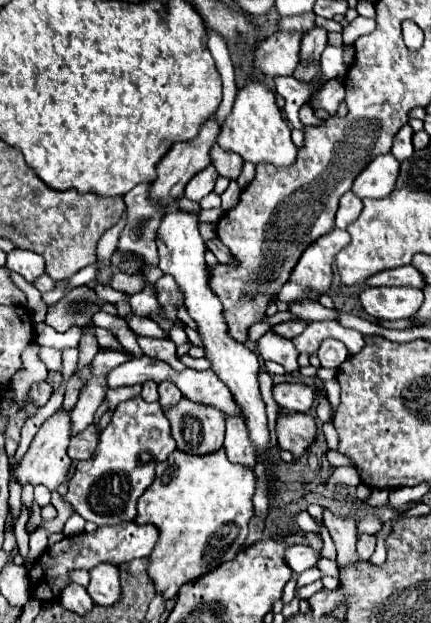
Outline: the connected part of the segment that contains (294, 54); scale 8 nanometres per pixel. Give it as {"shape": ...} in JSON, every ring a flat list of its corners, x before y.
{"shape":[[279,30,259,44,255,64,269,76,291,76,299,64,301,32]]}

